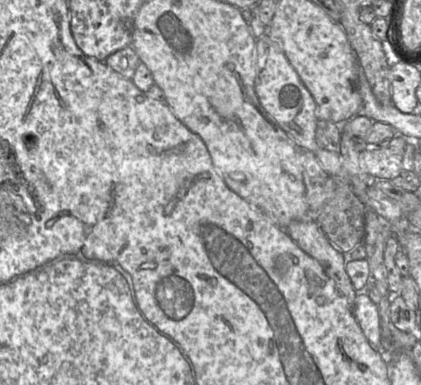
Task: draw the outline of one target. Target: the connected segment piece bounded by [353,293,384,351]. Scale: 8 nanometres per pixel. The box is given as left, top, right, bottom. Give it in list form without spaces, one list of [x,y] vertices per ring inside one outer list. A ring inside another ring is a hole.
[[[358,293],[353,306],[353,314],[370,344],[383,351],[384,346],[378,305],[373,303],[368,294]]]

